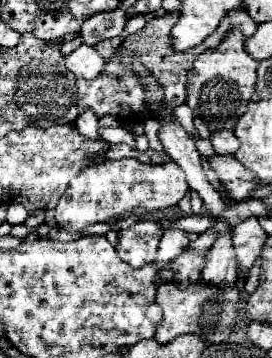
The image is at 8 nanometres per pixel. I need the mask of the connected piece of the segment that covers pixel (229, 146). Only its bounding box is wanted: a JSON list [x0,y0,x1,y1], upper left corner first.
[211,131,239,155]

